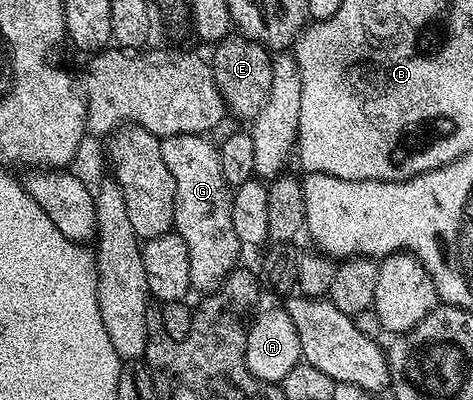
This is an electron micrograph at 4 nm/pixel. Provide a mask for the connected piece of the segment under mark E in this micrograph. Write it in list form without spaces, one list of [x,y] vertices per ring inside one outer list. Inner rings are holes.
[[[228,35],[214,46],[215,54],[209,57],[213,79],[232,118],[254,122],[255,116],[269,99],[269,87],[273,87],[273,57],[267,46],[250,41],[242,35]]]

